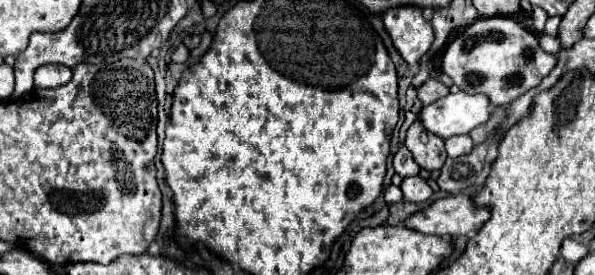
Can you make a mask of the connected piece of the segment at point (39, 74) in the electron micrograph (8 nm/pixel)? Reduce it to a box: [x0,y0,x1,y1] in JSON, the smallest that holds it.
[34,64,72,88]

